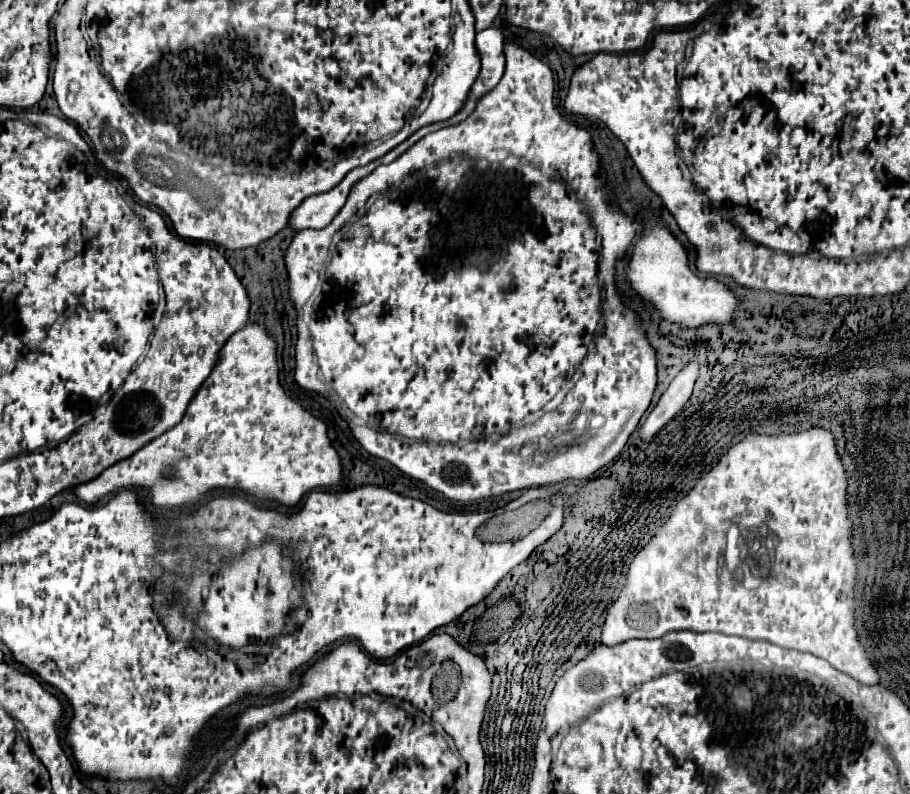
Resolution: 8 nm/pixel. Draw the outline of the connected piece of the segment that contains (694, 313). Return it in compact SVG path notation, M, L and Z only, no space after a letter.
M651 212L645 214L645 232L643 238L635 244L627 280L631 288L643 300L651 302L665 320L677 322L683 328L695 328L707 322L729 324L739 306L739 298L725 284L711 278L699 278L689 270L687 250L663 224L659 224L659 218Z

